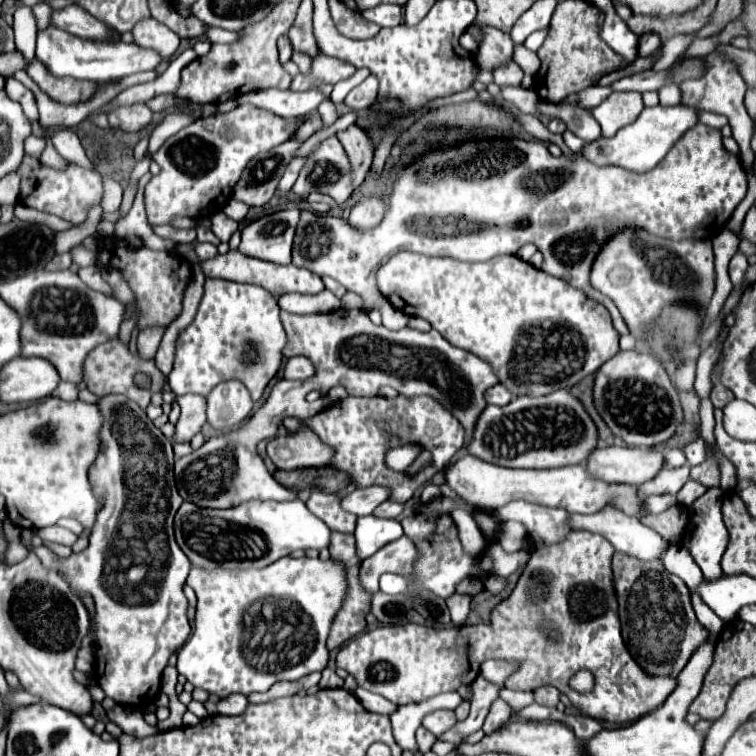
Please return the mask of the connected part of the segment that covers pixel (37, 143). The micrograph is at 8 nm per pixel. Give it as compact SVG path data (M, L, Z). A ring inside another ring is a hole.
M30 135L26 139L26 153L32 153L32 157L40 157L42 151L46 147L46 141L42 137L36 137L36 135Z

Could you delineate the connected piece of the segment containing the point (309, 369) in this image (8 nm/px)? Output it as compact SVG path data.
M290 357L284 365L284 379L306 379L314 373L314 365L306 357Z

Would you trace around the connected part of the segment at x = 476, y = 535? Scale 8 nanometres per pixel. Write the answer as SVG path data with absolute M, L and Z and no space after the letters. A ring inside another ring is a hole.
M456 508L451 513L452 518L457 524L459 538L464 551L467 554L476 554L484 547L484 537L472 516L465 513L465 509Z

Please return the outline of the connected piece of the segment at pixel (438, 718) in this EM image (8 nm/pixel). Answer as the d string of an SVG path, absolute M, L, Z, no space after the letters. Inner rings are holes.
M440 709L440 711L434 711L434 713L426 715L422 725L424 725L426 729L430 729L436 737L440 737L440 735L444 735L448 729L452 729L456 723L458 723L458 721L456 721L454 711Z

